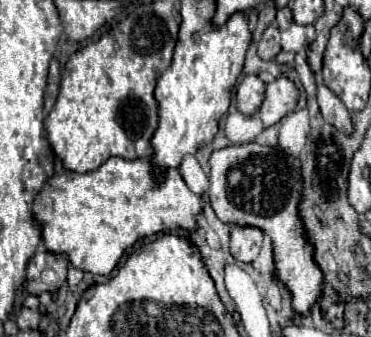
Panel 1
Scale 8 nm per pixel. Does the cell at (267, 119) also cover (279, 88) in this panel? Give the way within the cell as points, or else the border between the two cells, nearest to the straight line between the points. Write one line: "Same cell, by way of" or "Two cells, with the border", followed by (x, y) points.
Same cell, by way of (276, 103)

